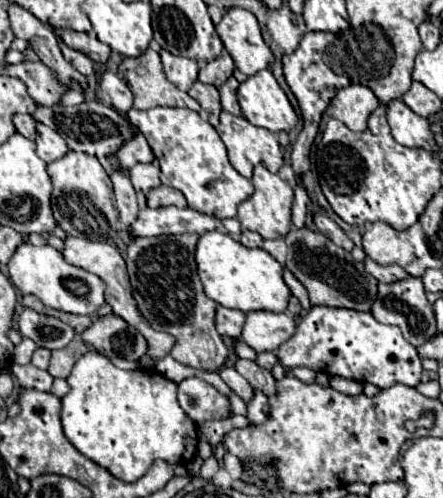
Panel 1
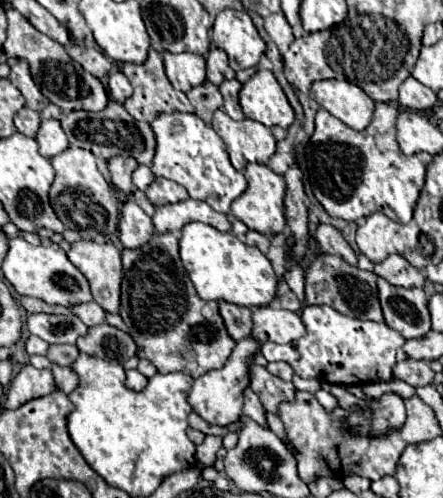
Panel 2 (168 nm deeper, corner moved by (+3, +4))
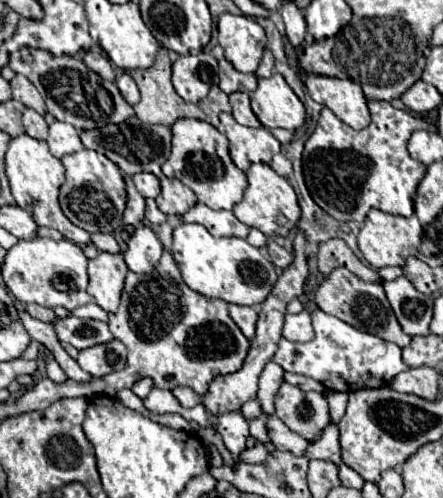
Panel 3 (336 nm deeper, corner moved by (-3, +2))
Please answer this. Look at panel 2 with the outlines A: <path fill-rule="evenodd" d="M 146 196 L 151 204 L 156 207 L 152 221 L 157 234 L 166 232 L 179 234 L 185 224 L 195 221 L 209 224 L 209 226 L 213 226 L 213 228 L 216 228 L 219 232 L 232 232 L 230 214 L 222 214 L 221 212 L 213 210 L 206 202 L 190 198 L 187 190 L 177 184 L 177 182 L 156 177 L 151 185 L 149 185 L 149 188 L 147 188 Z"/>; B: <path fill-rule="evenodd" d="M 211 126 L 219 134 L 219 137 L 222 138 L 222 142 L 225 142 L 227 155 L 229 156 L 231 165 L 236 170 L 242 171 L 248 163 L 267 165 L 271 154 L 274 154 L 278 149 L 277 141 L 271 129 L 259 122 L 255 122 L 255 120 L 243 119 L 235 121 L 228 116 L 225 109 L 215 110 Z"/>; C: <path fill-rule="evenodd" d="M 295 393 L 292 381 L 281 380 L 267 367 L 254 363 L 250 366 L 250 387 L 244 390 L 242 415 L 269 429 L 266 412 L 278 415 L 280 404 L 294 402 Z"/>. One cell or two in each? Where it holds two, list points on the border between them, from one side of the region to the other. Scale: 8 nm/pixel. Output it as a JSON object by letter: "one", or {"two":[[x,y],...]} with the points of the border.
{"A":{"two":[[189,198],[172,203],[156,207]]},"B":"one","C":{"two":[[250,386],[250,389],[258,397],[266,411]]}}

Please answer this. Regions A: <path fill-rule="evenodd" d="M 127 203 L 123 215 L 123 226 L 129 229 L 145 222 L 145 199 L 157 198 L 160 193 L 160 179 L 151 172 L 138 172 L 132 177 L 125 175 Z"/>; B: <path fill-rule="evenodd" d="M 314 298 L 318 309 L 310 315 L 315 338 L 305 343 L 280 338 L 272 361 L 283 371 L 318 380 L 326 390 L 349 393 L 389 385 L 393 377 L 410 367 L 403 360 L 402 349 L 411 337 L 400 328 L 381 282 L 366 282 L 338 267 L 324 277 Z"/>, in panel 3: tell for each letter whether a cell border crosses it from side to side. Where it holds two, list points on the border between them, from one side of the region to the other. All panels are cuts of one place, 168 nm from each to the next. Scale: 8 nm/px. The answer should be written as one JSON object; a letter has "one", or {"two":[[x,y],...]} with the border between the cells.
{"A":{"two":[[132,177],[132,183],[146,198]]},"B":{"two":[[318,309],[336,315],[359,329],[392,341],[401,349]]}}

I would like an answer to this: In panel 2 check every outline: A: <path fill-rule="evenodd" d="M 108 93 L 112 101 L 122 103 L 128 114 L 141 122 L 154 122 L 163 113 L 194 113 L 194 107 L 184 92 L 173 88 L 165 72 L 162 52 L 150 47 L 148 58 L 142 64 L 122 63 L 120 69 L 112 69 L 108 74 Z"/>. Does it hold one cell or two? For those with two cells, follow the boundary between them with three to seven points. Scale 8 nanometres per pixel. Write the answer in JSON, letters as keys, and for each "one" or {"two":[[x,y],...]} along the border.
{"A":{"two":[[121,68],[122,73],[133,88],[132,94],[122,103]]}}

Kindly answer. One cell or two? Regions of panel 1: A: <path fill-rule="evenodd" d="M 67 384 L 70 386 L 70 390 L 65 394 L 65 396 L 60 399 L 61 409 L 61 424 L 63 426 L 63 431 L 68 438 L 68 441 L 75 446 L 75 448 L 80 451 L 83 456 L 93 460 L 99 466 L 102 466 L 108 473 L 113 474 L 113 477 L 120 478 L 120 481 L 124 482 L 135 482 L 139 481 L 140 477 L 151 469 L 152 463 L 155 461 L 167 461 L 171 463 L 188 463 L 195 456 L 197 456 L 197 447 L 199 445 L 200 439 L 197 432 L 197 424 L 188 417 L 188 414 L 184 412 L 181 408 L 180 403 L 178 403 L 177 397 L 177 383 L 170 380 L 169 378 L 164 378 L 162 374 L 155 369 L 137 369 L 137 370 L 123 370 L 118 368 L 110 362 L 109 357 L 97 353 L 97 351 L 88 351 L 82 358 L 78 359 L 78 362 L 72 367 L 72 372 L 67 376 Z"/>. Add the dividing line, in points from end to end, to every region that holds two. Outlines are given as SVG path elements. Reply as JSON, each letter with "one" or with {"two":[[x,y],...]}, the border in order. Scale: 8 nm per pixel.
{"A":"one"}

